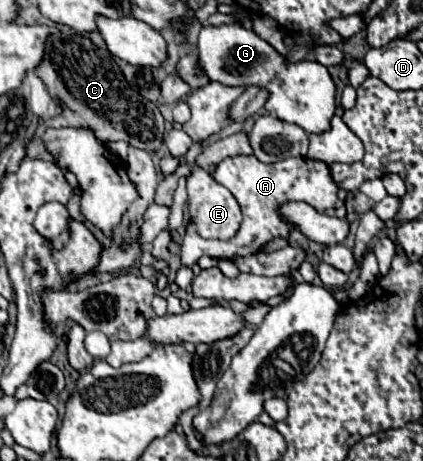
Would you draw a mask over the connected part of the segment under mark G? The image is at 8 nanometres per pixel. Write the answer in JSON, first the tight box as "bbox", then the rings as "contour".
{"bbox":[197,23,336,133],"contour":[[[239,23],[229,25],[203,25],[197,41],[199,67],[209,75],[211,81],[223,85],[261,85],[271,95],[265,103],[269,113],[277,115],[285,123],[295,123],[305,133],[325,133],[331,129],[331,117],[336,110],[336,86],[327,71],[317,61],[287,63],[267,41],[263,41],[253,29],[245,29]]]}

